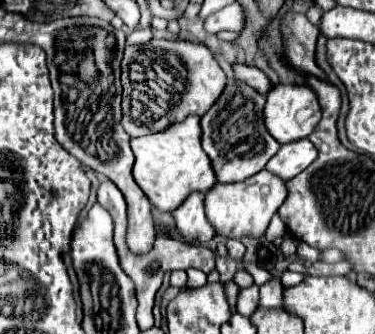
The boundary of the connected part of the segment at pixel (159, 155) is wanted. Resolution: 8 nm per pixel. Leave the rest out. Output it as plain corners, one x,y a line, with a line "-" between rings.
190,115
186,121
174,123
162,133
132,139
132,151
136,155
134,179
158,211
174,211
190,193
206,193
216,183
216,175
212,171
210,159
202,149
200,137
200,117

